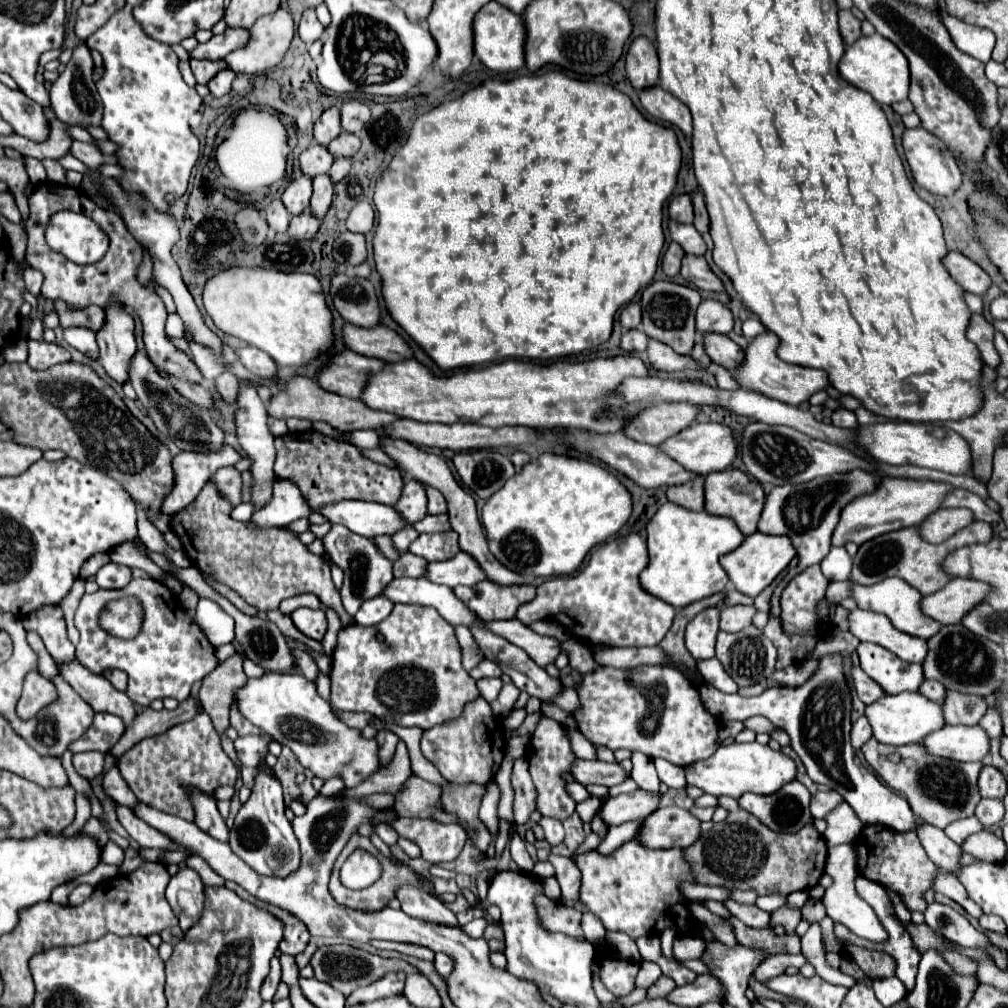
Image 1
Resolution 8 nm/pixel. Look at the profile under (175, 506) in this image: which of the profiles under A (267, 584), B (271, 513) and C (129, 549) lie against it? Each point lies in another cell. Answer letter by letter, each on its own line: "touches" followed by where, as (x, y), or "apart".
A: touches (191, 502)
B: apart
C: apart

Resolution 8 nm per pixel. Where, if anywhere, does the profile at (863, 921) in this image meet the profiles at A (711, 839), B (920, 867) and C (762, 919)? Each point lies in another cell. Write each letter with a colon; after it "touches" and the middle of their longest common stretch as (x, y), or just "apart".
A: touches (825, 860)
B: touches (855, 859)
C: apart

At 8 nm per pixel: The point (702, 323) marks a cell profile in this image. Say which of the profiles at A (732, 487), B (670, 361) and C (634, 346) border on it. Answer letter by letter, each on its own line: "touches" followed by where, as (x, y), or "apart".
A: apart
B: apart
C: apart

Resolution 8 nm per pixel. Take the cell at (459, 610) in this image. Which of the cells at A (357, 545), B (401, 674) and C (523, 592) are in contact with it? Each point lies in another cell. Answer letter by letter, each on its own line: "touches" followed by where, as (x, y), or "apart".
A: touches (386, 585)
B: touches (437, 612)
C: touches (465, 604)

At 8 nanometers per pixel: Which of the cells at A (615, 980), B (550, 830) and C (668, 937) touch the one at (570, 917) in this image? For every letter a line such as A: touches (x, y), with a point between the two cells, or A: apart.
A: apart
B: apart
C: apart

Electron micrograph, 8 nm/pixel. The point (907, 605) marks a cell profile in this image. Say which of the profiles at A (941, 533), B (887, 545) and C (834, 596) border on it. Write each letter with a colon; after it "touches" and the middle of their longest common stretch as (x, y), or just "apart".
A: apart
B: touches (889, 577)
C: touches (849, 588)

